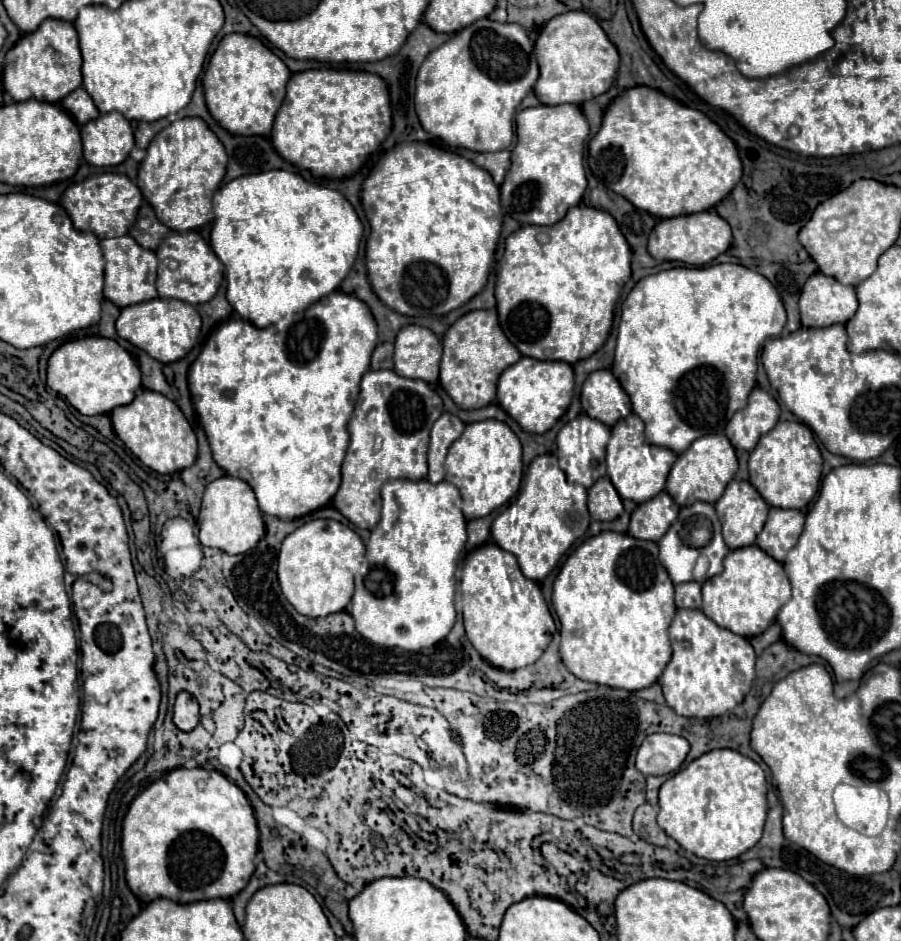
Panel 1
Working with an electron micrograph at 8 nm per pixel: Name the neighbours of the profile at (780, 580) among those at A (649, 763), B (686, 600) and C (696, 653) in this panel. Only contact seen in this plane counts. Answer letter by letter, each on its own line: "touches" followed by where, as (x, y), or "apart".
A: apart
B: touches (701, 596)
C: touches (722, 627)

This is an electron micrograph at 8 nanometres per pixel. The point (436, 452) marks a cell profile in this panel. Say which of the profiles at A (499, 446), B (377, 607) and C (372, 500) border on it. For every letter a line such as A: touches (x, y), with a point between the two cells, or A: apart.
A: touches (445, 468)
B: touches (433, 482)
C: touches (428, 444)

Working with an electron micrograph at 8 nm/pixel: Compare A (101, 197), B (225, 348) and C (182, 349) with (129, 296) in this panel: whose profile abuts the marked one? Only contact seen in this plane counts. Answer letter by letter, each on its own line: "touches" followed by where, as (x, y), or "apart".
A: touches (114, 237)
B: apart
C: touches (139, 302)

